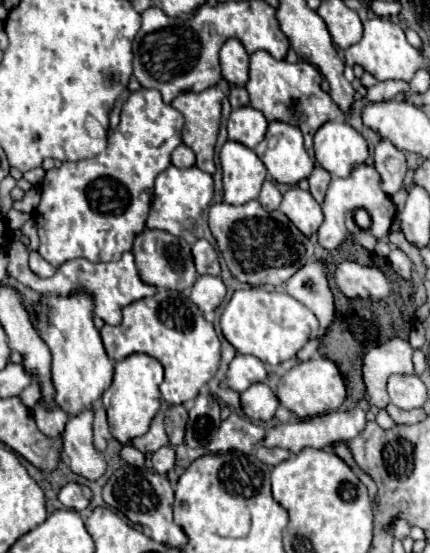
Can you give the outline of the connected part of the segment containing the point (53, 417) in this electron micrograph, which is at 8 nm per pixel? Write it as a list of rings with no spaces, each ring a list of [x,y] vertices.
[[[38,402],[32,408],[32,416],[40,428],[40,432],[48,438],[58,438],[64,432],[64,424],[66,424],[66,414],[56,408],[56,410],[48,410],[42,406],[42,402]]]

